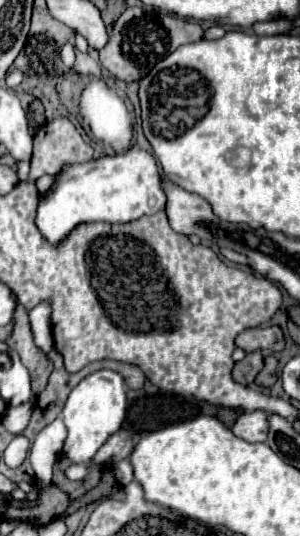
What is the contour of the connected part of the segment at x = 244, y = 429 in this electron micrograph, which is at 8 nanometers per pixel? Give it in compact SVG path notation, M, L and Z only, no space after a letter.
M244 411L234 427L232 427L234 435L250 441L250 443L258 443L258 441L266 441L268 435L268 421L266 421L266 413L264 411Z

